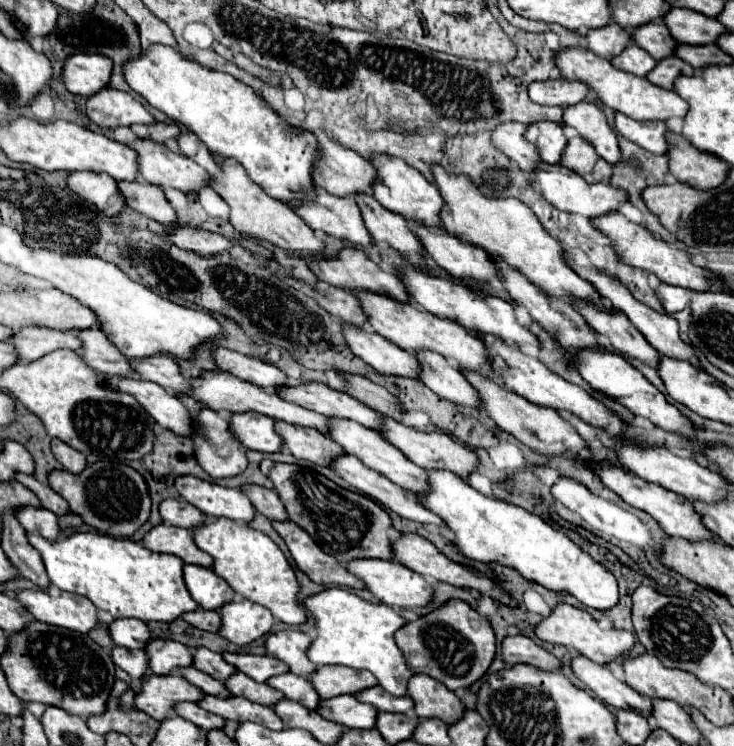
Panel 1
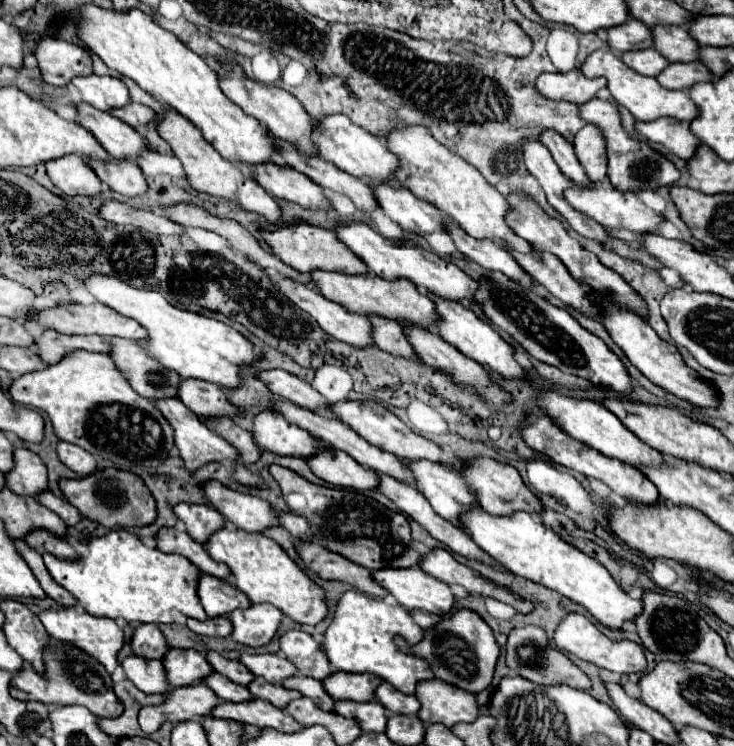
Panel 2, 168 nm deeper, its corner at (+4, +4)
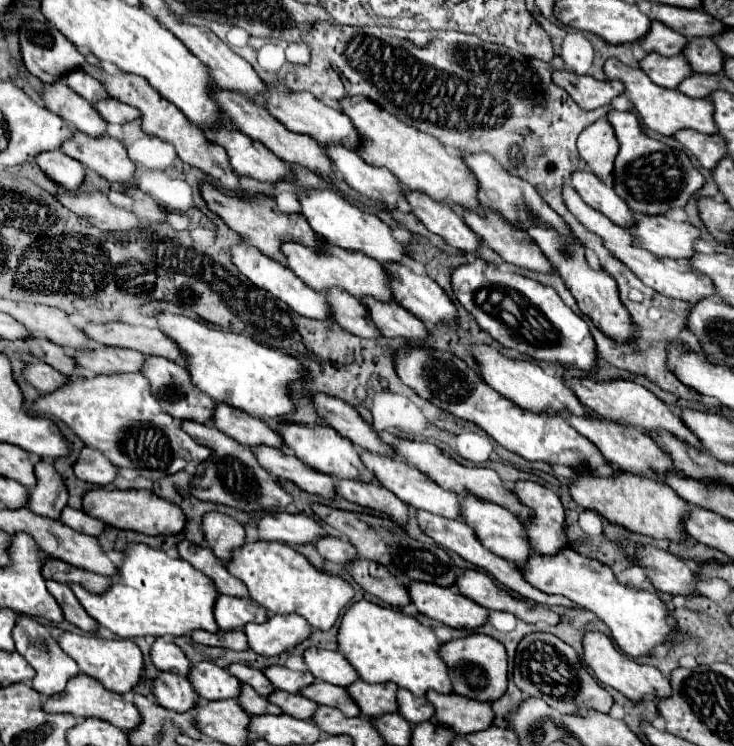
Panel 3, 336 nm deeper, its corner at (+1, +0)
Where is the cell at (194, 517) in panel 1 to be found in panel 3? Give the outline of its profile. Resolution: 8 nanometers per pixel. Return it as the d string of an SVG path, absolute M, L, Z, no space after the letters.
M221 512L203 514L201 528L205 534L207 546L223 562L225 562L225 558L229 558L229 550L235 550L241 542L245 542L243 524Z

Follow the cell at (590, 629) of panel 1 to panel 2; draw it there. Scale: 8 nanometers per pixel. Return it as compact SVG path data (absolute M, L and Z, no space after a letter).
M568 614L560 626L556 628L554 634L554 644L560 650L568 650L574 656L578 656L580 660L586 660L598 668L616 672L616 674L642 674L646 670L646 658L642 648L636 642L630 640L610 640L606 638L594 622L590 622L586 616L582 614Z

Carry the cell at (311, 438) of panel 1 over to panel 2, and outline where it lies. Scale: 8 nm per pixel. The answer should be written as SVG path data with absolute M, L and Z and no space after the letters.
M322 450L306 460L310 470L332 486L354 490L378 490L380 478L374 470L366 470L342 450Z

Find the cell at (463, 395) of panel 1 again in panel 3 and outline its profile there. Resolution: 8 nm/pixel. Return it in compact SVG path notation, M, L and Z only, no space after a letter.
M331 290L325 296L329 298L329 302L333 302L333 312L337 314L335 322L341 328L367 340L383 338L363 302L357 302L357 298L353 298L351 294L341 294L341 290Z

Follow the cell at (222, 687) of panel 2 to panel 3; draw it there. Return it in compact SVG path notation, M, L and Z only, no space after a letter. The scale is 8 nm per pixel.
M241 684L241 692L239 692L237 700L247 714L281 714L281 710L277 706L271 706L263 696L259 696L247 684Z

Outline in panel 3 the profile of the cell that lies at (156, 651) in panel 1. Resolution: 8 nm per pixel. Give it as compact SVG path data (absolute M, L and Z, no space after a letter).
M201 662L191 666L189 682L193 684L197 696L205 700L235 698L237 690L241 688L241 682L237 678L233 678L225 668L219 668L213 662Z

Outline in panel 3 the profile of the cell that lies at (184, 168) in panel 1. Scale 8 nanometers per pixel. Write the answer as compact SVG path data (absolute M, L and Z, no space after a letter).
M61 82L53 86L45 86L41 98L51 112L61 116L75 130L91 138L107 136L107 122L101 118L101 114L93 108L93 104L85 102L85 98L75 94L69 86Z

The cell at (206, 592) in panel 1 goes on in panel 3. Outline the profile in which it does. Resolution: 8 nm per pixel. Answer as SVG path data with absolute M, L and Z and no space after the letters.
M219 594L215 602L215 620L221 630L243 628L249 622L265 622L267 610L251 598L233 598Z

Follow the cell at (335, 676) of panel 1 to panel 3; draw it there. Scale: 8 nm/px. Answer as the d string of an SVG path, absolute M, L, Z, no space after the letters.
M357 680L347 686L347 692L355 700L355 704L361 708L361 714L365 714L369 718L395 712L395 708L397 708L395 690L397 690L397 686L393 686L393 682L369 684L369 682Z

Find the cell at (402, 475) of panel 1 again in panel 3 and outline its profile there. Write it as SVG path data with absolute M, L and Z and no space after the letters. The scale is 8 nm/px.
M465 492L465 494L459 494L459 520L465 522L469 528L473 528L475 536L481 540L481 544L491 550L493 554L499 554L501 558L509 560L509 562L515 562L515 564L521 564L527 556L529 556L529 542L525 542L525 534L521 534L521 524L517 522L517 516L511 514L507 508L499 506L499 504L493 504L489 500L483 500L471 492Z

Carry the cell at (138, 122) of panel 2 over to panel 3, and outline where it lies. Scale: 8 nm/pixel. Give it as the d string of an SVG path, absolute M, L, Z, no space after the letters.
M119 100L95 102L93 106L109 124L127 124L127 122L133 122L133 120L137 120L141 116L137 108L127 106L127 104L119 102Z

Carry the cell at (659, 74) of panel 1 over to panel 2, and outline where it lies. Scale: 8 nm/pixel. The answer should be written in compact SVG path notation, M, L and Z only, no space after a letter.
M688 62L688 64L670 64L656 80L664 88L674 90L686 90L698 82L712 82L714 76L710 76L710 70L702 62Z

